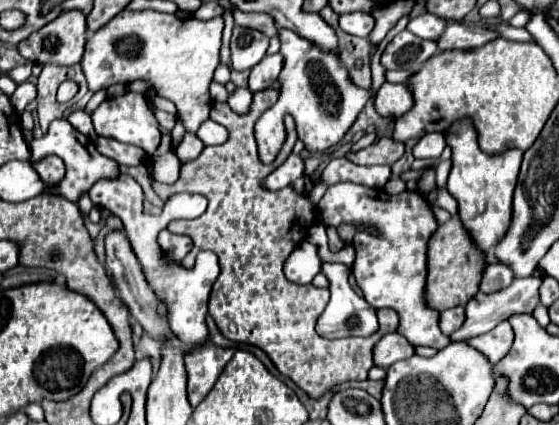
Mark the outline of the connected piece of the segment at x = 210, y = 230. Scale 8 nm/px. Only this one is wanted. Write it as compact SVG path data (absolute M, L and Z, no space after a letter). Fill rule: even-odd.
M264 89L254 93L252 109L244 117L236 115L226 103L212 105L220 107L220 125L230 129L228 141L218 147L204 147L200 157L182 165L180 179L174 185L154 183L154 191L164 201L180 191L202 193L208 199L208 209L202 217L192 221L172 221L172 225L168 225L170 231L190 235L194 241L192 251L182 261L186 267L192 267L200 251L214 251L218 255L220 275L210 293L208 313L226 339L262 349L284 377L290 377L300 389L308 391L310 397L318 399L336 383L366 379L366 373L372 367L374 343L382 335L397 330L399 317L393 309L377 309L380 327L372 337L344 337L334 341L324 339L316 333L314 327L324 307L328 305L328 289L296 285L284 277L284 257L296 247L298 241L306 237L308 225L316 221L316 215L304 193L294 193L290 187L278 193L262 189L262 179L280 163L284 163L298 139L294 119L286 115L288 135L282 151L270 165L260 161L256 151L254 125L260 119L260 113L274 105L276 99L278 89ZM302 215L306 215L306 231L302 229Z

